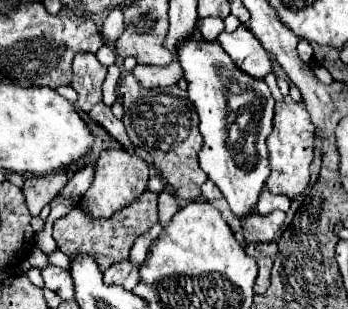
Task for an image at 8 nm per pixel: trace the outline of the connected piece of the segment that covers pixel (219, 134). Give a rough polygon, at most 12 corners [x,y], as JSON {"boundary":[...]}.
{"boundary":[[219,41],[177,45],[205,145],[237,219],[269,177],[275,101]]}

